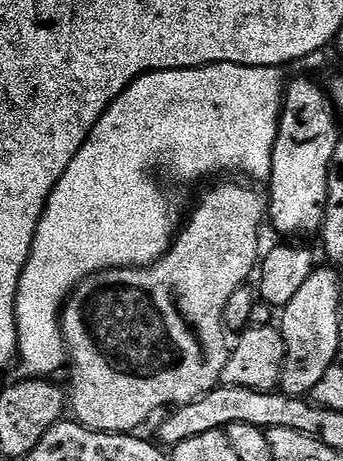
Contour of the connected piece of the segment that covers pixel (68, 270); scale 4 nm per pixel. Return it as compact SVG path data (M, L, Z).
M209 64L203 68L177 68L176 70L164 70L163 72L147 72L144 76L139 76L133 80L129 86L118 95L108 106L108 110L100 118L100 122L96 122L96 126L92 130L92 134L88 134L88 138L84 142L84 146L80 146L80 150L76 154L76 158L72 158L72 166L68 166L68 170L64 170L64 178L60 178L60 182L56 182L56 186L52 190L52 194L46 203L44 214L40 218L40 226L36 226L36 238L32 242L32 250L28 262L24 266L24 274L20 274L20 286L18 287L18 297L16 298L16 330L18 331L18 355L17 359L22 360L22 368L27 377L30 378L54 378L58 372L58 367L67 363L68 357L66 354L66 343L62 337L62 309L66 306L66 301L70 298L70 293L78 287L82 281L87 280L89 276L95 276L97 272L108 272L111 268L149 268L154 264L167 250L173 245L174 237L180 228L180 219L178 220L178 212L174 209L174 204L170 201L170 196L164 189L158 185L158 180L154 177L154 172L158 172L163 168L168 175L174 180L179 180L182 184L194 184L197 180L202 180L205 176L218 176L214 178L222 178L225 172L235 172L235 177L246 178L242 176L251 176L254 180L269 181L270 171L272 170L272 150L276 142L276 134L278 133L278 119L282 113L282 94L286 91L288 76L285 76L285 71L282 68L249 68L248 66L240 66L239 64Z

